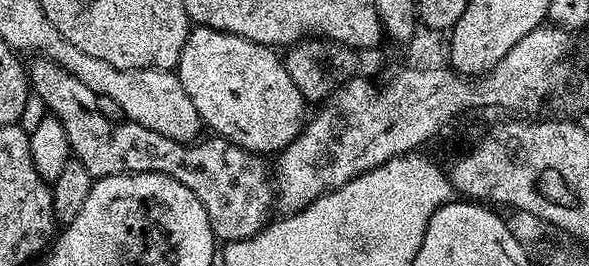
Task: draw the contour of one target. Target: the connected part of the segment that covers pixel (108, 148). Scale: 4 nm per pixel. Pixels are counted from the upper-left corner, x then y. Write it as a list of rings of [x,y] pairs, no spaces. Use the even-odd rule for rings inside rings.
[[[49,60],[31,62],[34,63],[29,63],[28,74],[32,79],[33,93],[38,94],[45,102],[45,107],[64,124],[73,157],[81,160],[95,180],[117,174],[144,172],[172,176],[180,184],[184,184],[184,188],[192,191],[200,204],[204,204],[214,237],[223,243],[249,240],[267,225],[266,217],[270,214],[270,174],[266,171],[265,160],[262,159],[265,157],[243,146],[236,146],[221,136],[210,136],[207,142],[202,142],[199,146],[189,146],[189,141],[169,138],[152,128],[144,128],[129,120],[109,122],[100,112],[98,95],[92,92],[92,88],[80,84],[80,80],[76,80],[61,66]]]

